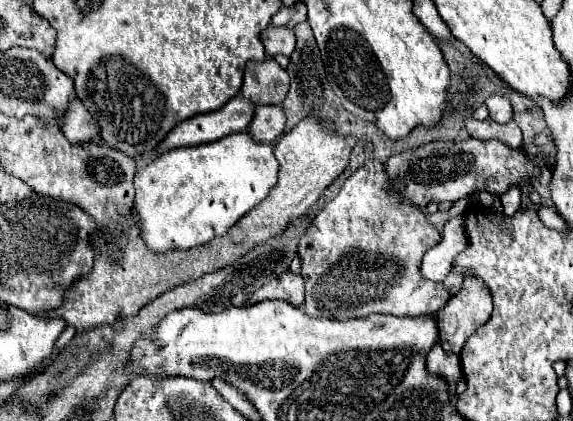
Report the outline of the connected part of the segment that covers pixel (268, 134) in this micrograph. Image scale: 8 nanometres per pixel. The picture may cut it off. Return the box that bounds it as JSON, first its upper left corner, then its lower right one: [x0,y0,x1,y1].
[249,105,287,143]

